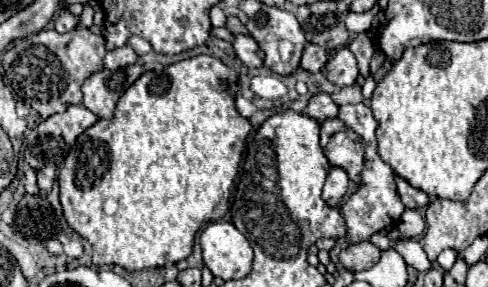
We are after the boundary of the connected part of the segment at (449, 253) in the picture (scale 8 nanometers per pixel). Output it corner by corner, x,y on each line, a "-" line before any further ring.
446,249
446,251
442,251
442,253
438,255
438,259
436,259
438,267
442,267
444,271
450,271
452,265
454,265
454,261
456,261
456,251
454,251
454,249

